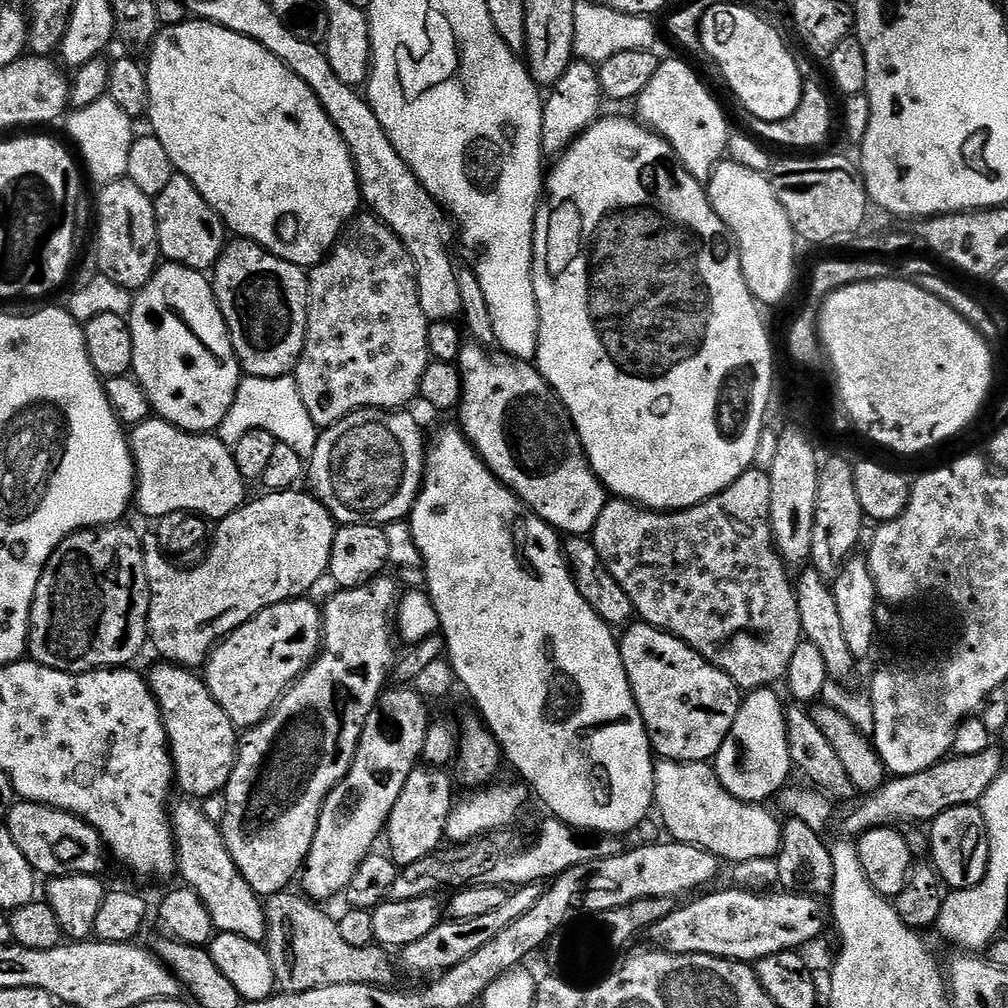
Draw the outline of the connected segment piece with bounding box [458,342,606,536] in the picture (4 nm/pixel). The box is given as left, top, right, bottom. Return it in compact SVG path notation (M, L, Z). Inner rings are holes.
M472 342L460 352L458 367L462 378L462 398L458 424L464 437L475 446L490 471L557 532L568 536L588 536L598 522L598 514L602 514L604 509L606 489L590 466L571 414L535 363L492 351L496 350Z

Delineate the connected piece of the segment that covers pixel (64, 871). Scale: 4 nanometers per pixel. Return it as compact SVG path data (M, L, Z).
M17 799L14 807L8 811L6 823L10 830L10 838L14 838L18 850L26 857L26 862L41 877L53 876L94 876L103 873L104 860L106 861L106 849L100 836L95 832L81 816L75 816L72 812L64 812L61 808L51 808L49 804L35 804L33 800Z

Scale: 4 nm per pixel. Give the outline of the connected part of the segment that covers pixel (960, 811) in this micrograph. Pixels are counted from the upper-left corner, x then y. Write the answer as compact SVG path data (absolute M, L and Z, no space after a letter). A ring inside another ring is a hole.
M954 806L930 824L930 860L949 889L973 888L984 880L988 865L988 831L986 818L979 806Z

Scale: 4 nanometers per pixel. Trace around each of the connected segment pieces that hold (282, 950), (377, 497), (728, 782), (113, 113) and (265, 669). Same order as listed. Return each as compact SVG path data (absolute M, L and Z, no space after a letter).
M285 890L267 897L264 904L268 920L266 947L274 966L277 985L285 993L309 992L335 984L375 984L388 986L392 980L389 953L379 946L359 948L342 939L340 925L323 912L319 903Z
M363 408L350 413L337 424L330 425L317 435L316 449L306 468L306 480L316 499L326 506L337 525L379 524L385 526L403 521L409 515L424 485L426 467L426 436L420 424L408 410Z
M771 687L749 691L742 699L726 742L714 757L716 776L732 796L748 803L765 803L789 783L794 765L787 738L787 713Z
M103 98L85 108L75 109L67 120L68 132L72 135L73 142L80 147L79 159L82 164L84 159L83 167L86 172L88 167L88 172L97 180L97 185L103 186L127 177L130 146L134 139L134 120L123 112L121 106L116 105L112 99Z
M309 598L283 600L224 637L203 665L202 679L236 729L253 728L268 717L284 691L320 655L325 635L319 603Z

